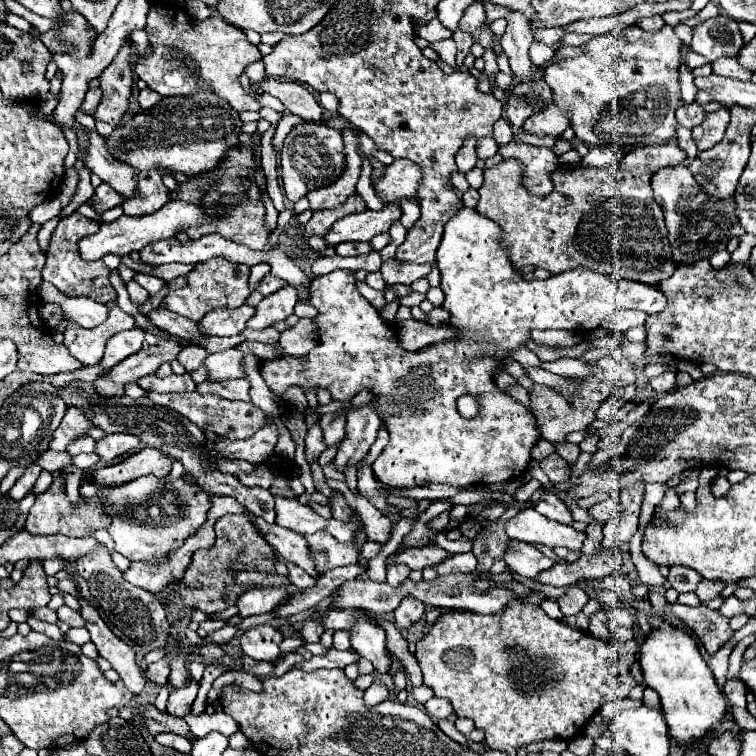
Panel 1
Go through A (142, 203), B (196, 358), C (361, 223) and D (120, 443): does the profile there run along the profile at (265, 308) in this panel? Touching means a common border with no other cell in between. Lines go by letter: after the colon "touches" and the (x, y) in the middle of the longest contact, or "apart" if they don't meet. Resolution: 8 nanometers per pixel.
A: apart
B: apart
C: apart
D: apart

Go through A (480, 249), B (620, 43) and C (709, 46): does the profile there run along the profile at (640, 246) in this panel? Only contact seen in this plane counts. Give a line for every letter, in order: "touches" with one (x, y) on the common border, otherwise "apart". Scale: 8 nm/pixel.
A: touches (606, 273)
B: touches (659, 143)
C: apart

